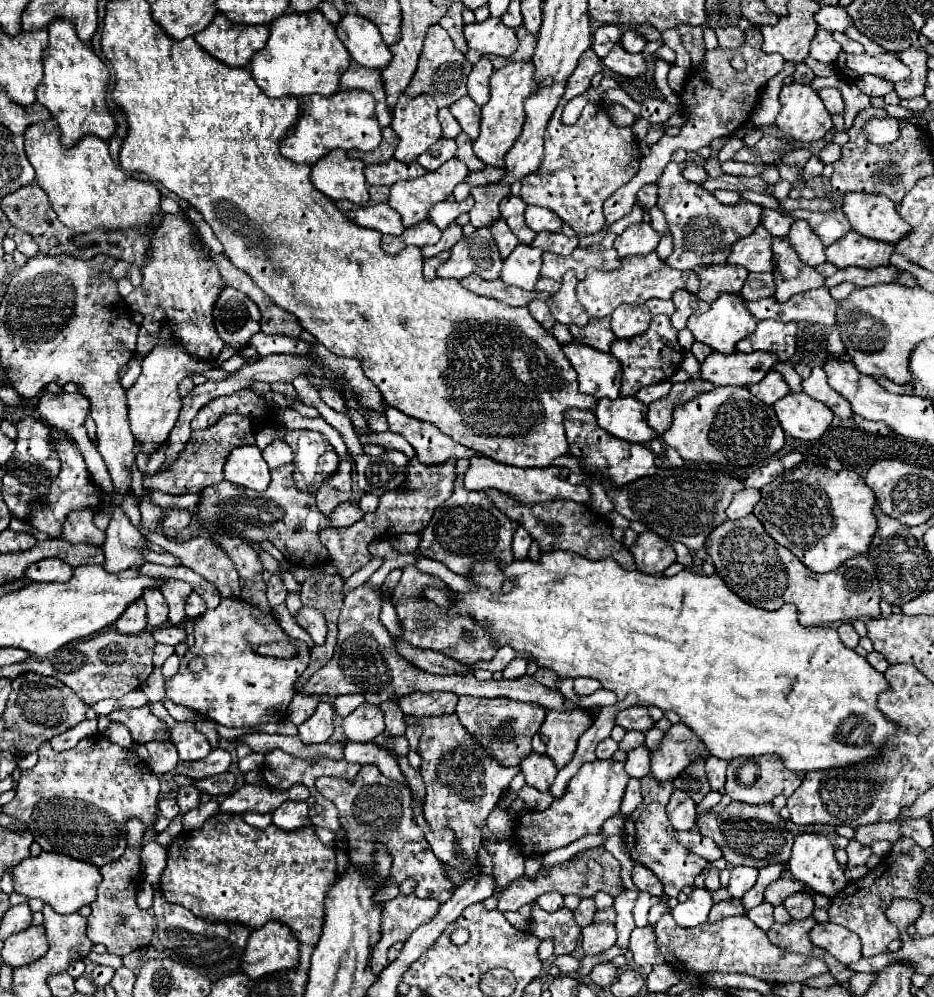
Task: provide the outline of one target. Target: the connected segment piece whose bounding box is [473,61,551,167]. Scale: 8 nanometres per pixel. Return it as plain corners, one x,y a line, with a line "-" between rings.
511,61
505,67
497,69
491,75
491,99
487,105
483,105
481,113
481,133
473,141
473,151
475,155
485,163
493,167
505,167
503,157
505,153
513,147
515,139
521,133
521,127
525,123
525,111
523,111
523,101
531,97
537,89
551,85
551,77
545,81
535,79
535,65
533,61

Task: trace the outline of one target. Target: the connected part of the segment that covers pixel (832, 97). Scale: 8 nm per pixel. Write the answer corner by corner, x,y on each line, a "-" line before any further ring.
821,89
819,97
823,99
823,103
831,115
843,111
843,99
841,99
841,93
837,89

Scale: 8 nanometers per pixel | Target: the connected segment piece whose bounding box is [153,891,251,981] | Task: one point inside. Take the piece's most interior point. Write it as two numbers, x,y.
215,948

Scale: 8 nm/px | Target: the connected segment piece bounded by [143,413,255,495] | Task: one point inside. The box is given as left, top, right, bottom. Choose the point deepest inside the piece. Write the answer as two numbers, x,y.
200,464

